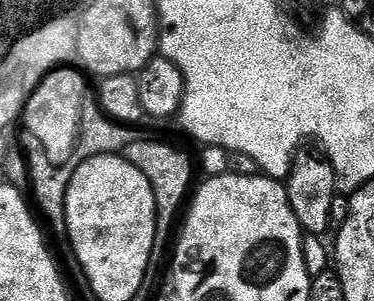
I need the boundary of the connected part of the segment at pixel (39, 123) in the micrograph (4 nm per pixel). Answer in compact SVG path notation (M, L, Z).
M55 67L53 70L47 71L40 80L34 91L25 97L26 107L24 113L24 125L30 131L28 134L30 140L40 142L42 152L48 154L48 158L59 166L69 165L70 159L75 159L78 151L78 132L82 129L82 111L84 110L84 98L88 94L86 88L86 80L74 68Z

